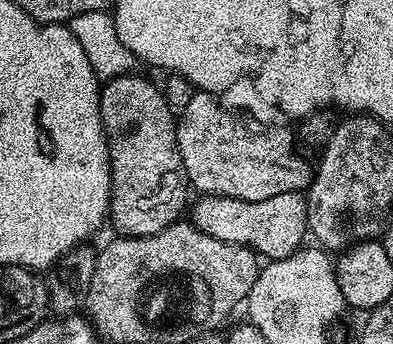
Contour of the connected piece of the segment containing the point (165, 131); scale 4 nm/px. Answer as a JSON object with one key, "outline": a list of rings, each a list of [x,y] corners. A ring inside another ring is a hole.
{"outline":[[[136,72],[120,74],[116,78],[109,78],[100,87],[100,115],[102,116],[102,124],[104,125],[104,135],[108,137],[108,159],[110,160],[110,172],[112,173],[112,199],[108,205],[108,213],[110,215],[110,226],[116,229],[115,233],[120,236],[130,238],[145,238],[151,234],[162,232],[170,223],[177,221],[181,217],[180,214],[185,213],[186,203],[189,201],[188,190],[190,191],[190,183],[186,176],[186,168],[182,164],[182,156],[178,148],[178,140],[176,139],[177,115],[172,114],[172,110],[168,107],[168,102],[164,99],[164,94],[151,82],[148,78],[139,78]]]}

